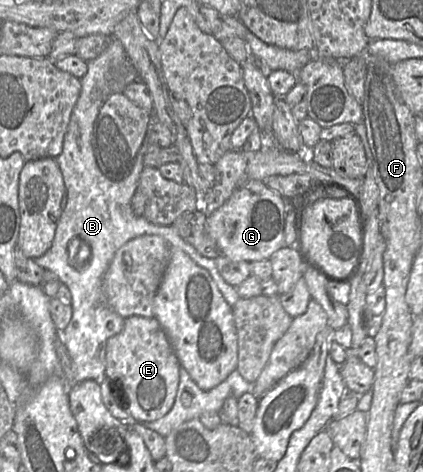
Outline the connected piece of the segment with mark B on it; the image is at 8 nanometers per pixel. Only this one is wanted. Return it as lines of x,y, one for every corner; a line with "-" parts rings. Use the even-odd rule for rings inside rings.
112,38
106,49
98,57
86,61
87,72
80,78
81,92
70,116
70,121
63,140
62,152
55,158
62,173
65,186
65,192
62,198
61,216
50,249
47,250
44,255
33,259
33,261
43,269
55,273
60,283
65,284
71,293
70,305
72,307
72,318
64,330
58,330
58,339
66,347
71,357
73,381
75,382
95,380
100,384
102,379
108,378
105,375
106,342
110,337
118,334
123,329
125,319
105,304
102,295
102,281
116,251
127,241
142,235
161,236
170,245
170,248
181,249
198,266
205,268
210,273
219,291
231,307
240,299
236,287
225,282
219,274
215,260
200,255
193,246
180,237
173,225
156,225
146,220
142,215
136,215
134,213
131,200
137,190
140,174
145,168
143,157
148,151
148,141
144,140
130,174
123,180
113,181
107,178
101,172
96,162
91,145
91,136
94,120
99,113
99,109
111,95
107,84
107,74
113,67
119,65
126,59
128,58
124,47
117,39
-
72,244
76,244
77,246
74,251
78,248
79,250
77,250
75,257
70,258
69,248
73,248
71,247

